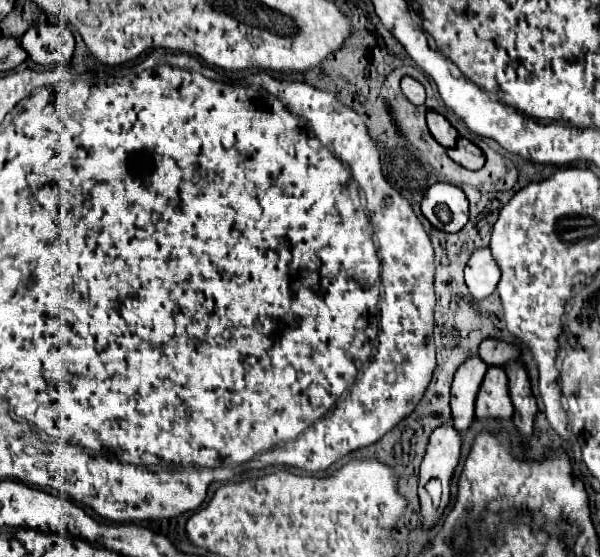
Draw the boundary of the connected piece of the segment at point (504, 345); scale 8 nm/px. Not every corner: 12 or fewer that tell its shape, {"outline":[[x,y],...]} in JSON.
{"outline":[[487,338],[479,356],[489,366],[519,358],[519,344]]}

